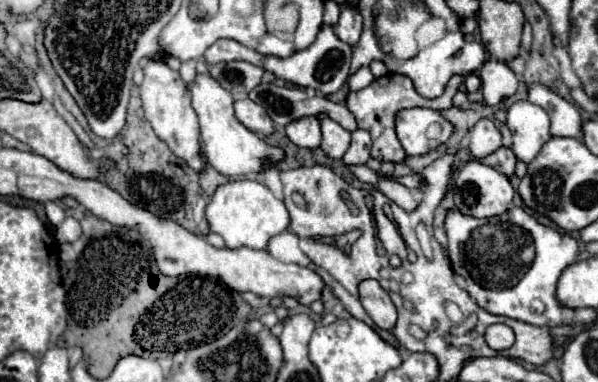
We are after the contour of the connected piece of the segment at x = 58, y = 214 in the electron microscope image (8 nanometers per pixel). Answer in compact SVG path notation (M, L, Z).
M46 202L44 208L46 208L46 218L48 218L48 222L54 224L54 226L58 226L58 224L66 218L64 208L62 208L58 202Z

